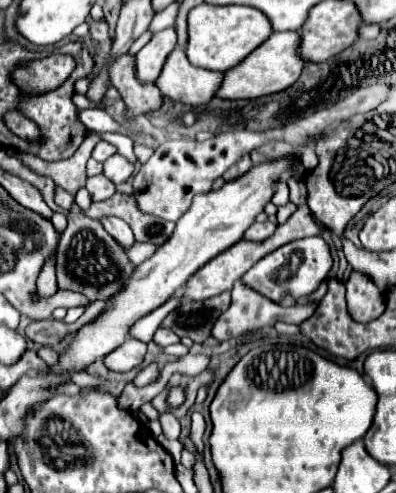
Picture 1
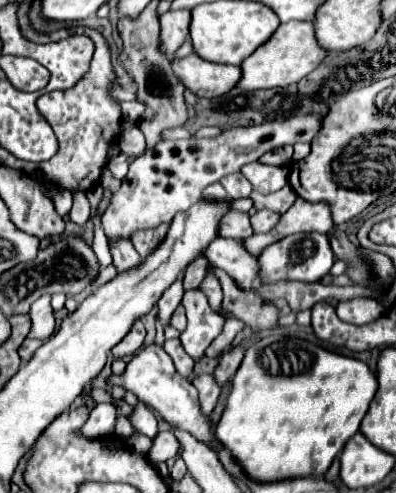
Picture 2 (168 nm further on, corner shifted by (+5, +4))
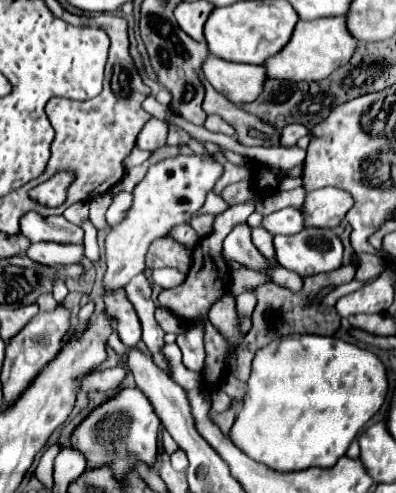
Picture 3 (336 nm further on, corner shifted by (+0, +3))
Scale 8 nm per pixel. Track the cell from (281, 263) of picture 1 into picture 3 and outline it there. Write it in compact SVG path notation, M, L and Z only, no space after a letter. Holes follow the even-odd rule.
M306 227L296 235L274 235L274 249L276 249L276 261L282 267L300 273L302 277L330 273L332 269L338 269L342 265L342 253L344 253L340 237L332 229L316 229L316 227Z

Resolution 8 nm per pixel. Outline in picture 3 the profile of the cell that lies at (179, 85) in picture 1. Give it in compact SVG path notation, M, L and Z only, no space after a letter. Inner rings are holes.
M212 55L204 61L202 73L208 79L208 83L234 105L254 101L260 95L262 85L266 81L262 65L230 63Z

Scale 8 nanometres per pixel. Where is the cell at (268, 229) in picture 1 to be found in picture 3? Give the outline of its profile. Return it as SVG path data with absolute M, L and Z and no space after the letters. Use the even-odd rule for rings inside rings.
M286 207L280 211L274 211L262 219L262 227L274 235L294 235L304 229L304 215L300 209Z

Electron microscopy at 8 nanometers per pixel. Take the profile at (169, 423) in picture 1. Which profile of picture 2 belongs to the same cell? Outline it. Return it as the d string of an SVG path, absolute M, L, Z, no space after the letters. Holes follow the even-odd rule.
M169 430L169 432L157 434L149 456L153 462L167 462L171 458L177 458L177 452L179 452L179 442L175 440L175 434Z

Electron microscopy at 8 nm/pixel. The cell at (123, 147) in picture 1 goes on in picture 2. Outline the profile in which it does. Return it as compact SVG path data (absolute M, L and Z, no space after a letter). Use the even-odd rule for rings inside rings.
M115 156L115 158L109 160L109 170L111 170L113 178L117 178L117 180L125 178L127 168L129 168L129 160L131 158L127 158L127 156Z

